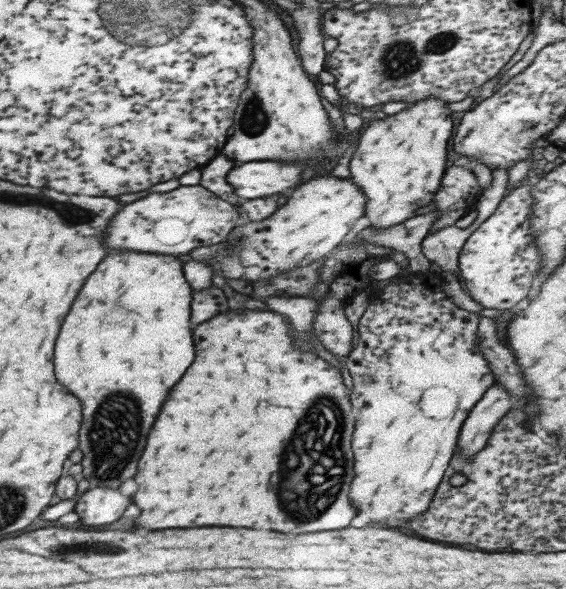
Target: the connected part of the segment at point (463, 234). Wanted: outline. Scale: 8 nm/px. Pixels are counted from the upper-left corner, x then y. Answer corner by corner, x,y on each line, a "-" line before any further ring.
492,168
492,182
488,188
484,188
476,200
476,220
472,226
460,230
456,226
444,226
440,230
428,232
428,236
420,242
420,252
426,260
436,262
442,270
450,270
452,274
458,274
456,270
456,258
462,250
466,238
498,208
500,200
504,198
504,192
508,188
508,168

